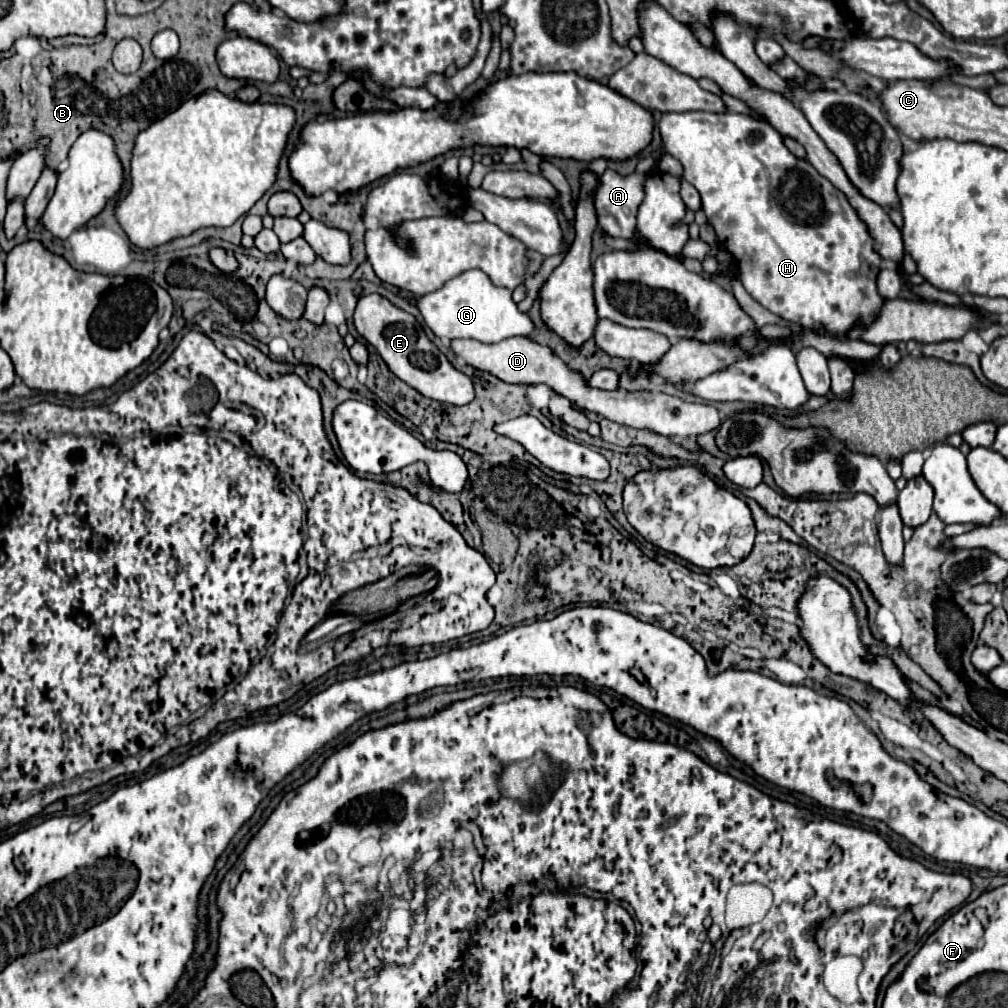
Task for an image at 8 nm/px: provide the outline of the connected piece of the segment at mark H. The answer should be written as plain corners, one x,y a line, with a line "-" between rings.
670,112
670,114
662,114
662,118
658,122
658,130
660,130
662,142
664,142
664,150
682,162
684,180
688,180
700,192
702,210
706,212
708,224
714,228
714,232
718,236
720,248
724,248
726,252
732,254
738,278
742,280
744,288
758,304
762,304
766,310
786,318
790,322
796,322
804,328
826,328
826,332
834,332
832,338
836,338
836,340
846,340
846,328
850,328
850,324
854,324
854,320
870,320
870,316
874,316
874,312
878,312
878,308
882,308
886,298
880,296
876,280
878,280
884,258
878,256
878,244
874,244
870,230
866,228
866,222
858,216
858,212
850,204
850,200
846,200
844,192
838,192
838,188
834,188
834,184
830,184
830,180
826,180
822,174
818,174
818,170
810,162
796,158
786,148
782,136
770,124
756,120
754,116
736,114
736,112
720,112
720,114
716,114
716,112
680,112
680,114

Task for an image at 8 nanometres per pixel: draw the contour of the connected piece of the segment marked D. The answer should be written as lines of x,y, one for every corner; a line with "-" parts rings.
524,336
506,338
498,344
482,344
478,340
454,340
452,350
456,356
464,358
468,366
476,370
484,370
494,374
496,378
510,382
510,384
534,384
534,382
546,382
552,386
558,394
572,400
574,406
586,412
596,412
602,418
608,418
618,424
626,424
632,428
646,428
662,436
698,436
704,432
710,432
720,426
720,414
714,406
706,404
694,404
684,402
682,398
668,396
662,392
626,392
626,390
596,390
588,388
584,378
572,370
566,368
566,364
552,354
550,348
536,344

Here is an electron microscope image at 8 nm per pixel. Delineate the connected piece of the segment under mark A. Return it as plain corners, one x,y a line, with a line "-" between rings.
606,170
598,180
598,192
594,192
594,208
598,212
600,228
610,236
632,238
636,234
636,214
644,200
644,172
632,172
630,176
620,176
614,170

